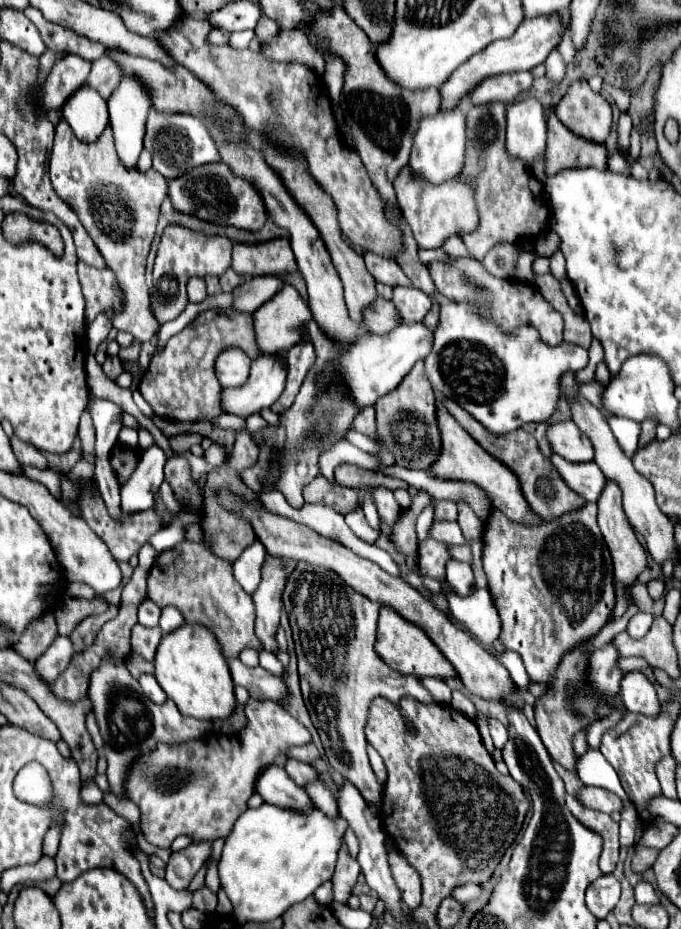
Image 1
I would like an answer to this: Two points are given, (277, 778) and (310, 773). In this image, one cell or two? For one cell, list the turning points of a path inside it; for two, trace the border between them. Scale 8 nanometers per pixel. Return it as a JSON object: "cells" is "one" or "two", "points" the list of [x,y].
{"cells":"two","points":[[284,767],[285,771],[287,772],[287,775],[297,785],[304,786]]}

